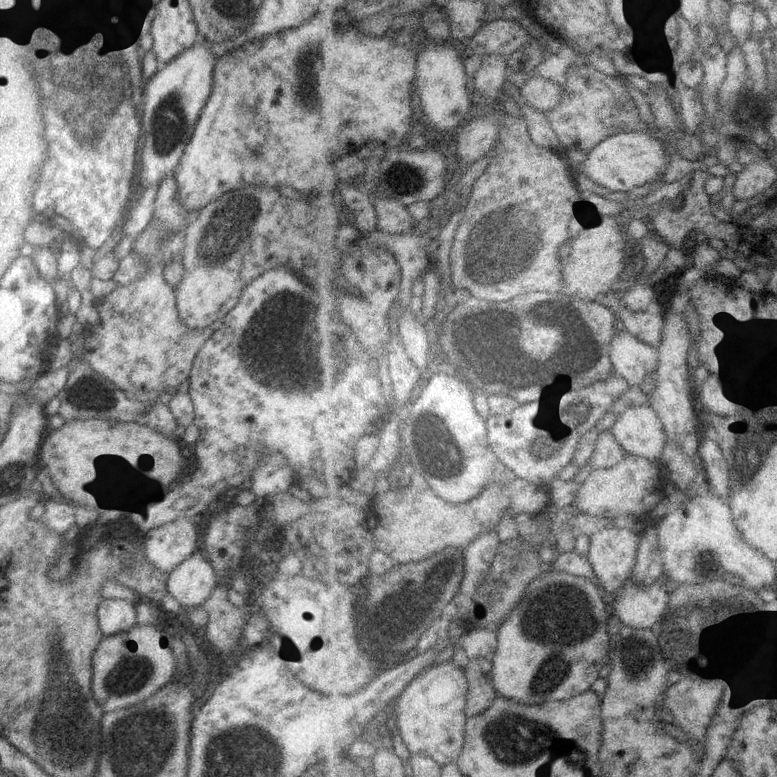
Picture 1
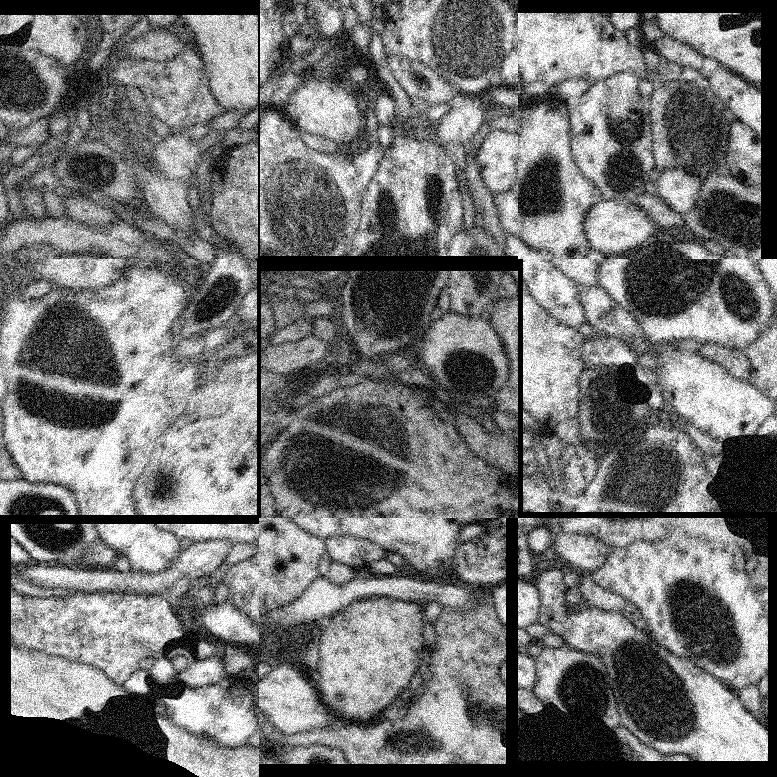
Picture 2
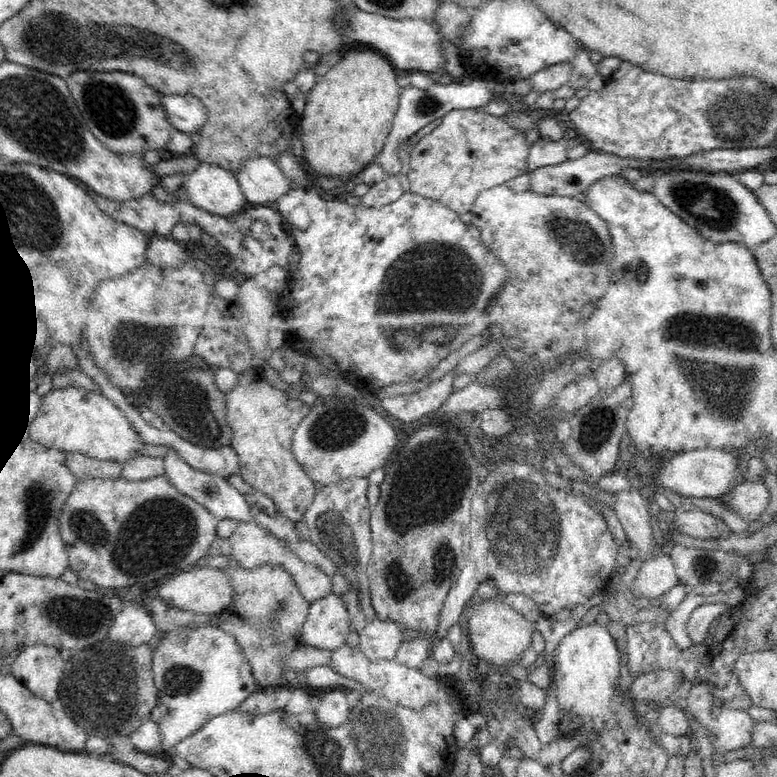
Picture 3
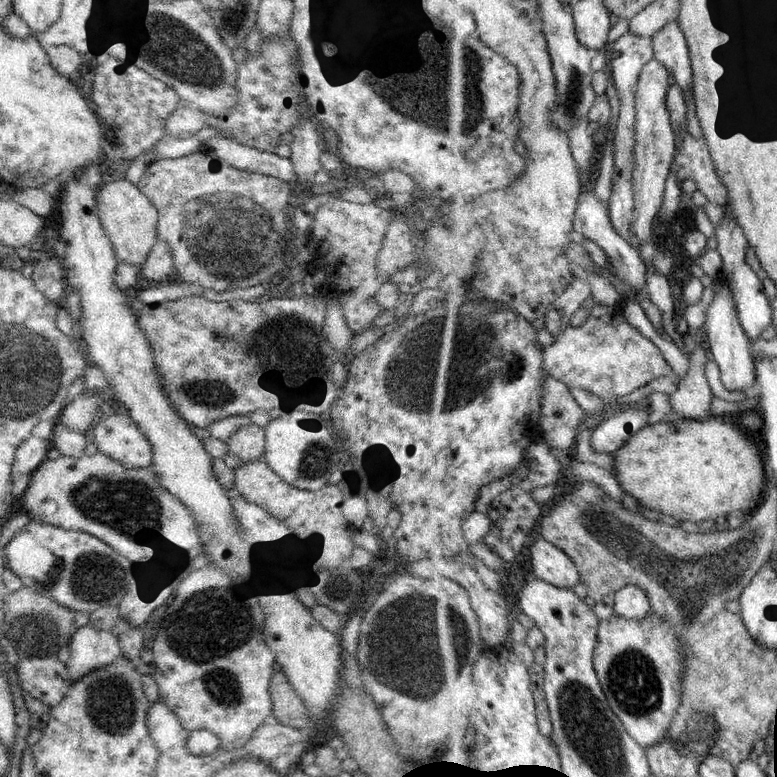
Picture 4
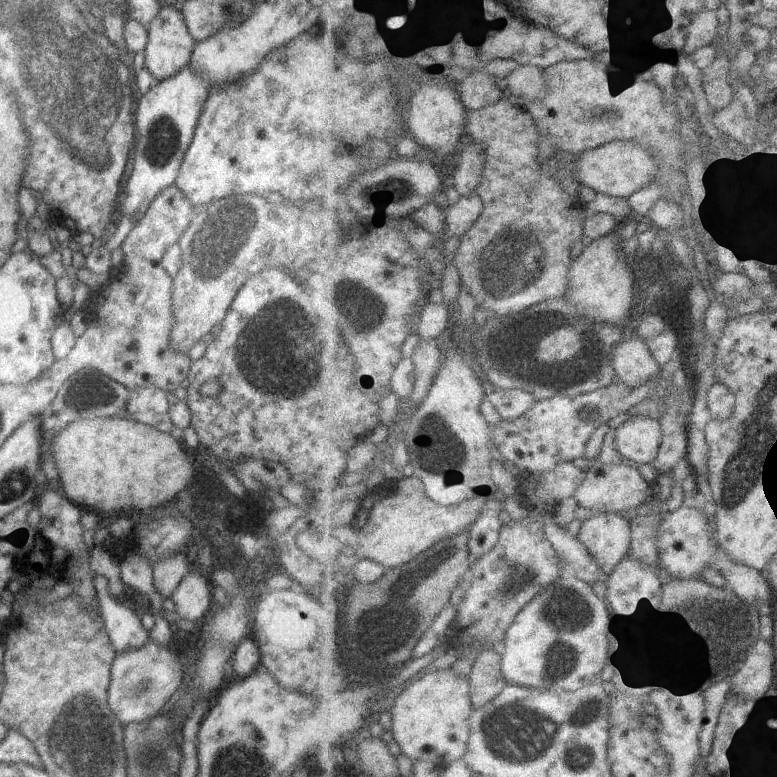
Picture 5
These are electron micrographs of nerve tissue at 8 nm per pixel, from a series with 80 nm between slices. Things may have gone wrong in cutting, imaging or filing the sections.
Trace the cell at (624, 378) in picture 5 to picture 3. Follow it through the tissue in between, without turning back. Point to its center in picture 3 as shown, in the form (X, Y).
(378, 641)

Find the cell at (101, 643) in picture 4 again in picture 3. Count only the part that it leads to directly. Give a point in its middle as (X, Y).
(130, 628)

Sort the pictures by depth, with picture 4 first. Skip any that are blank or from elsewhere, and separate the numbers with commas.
4, 2, 3, 1, 5

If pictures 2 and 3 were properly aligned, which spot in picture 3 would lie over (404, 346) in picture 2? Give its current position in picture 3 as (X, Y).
(403, 434)

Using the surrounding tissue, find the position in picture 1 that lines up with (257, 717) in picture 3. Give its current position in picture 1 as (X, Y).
(746, 489)

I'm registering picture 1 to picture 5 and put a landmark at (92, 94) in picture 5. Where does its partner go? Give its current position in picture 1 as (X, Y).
(95, 83)

